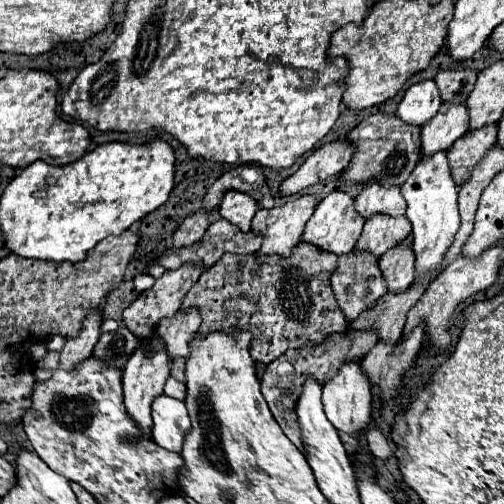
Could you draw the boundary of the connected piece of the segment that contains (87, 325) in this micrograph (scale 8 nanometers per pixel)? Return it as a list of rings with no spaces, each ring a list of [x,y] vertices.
[[[92,310],[90,316],[84,320],[84,326],[80,330],[78,338],[66,338],[62,352],[48,352],[40,362],[40,370],[70,370],[76,368],[82,360],[86,360],[92,354],[92,348],[100,336],[100,324],[102,314],[98,310]]]

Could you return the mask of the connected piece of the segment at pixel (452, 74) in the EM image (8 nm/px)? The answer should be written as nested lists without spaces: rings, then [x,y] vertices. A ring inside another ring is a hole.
[[[440,70],[436,76],[436,84],[440,90],[442,102],[460,104],[464,102],[474,88],[476,72],[474,70]]]

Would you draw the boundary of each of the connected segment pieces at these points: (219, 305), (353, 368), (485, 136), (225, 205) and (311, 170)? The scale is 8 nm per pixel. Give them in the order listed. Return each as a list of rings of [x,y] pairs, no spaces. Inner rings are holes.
[[[300,242],[288,258],[268,256],[264,262],[258,262],[254,254],[224,254],[190,288],[180,310],[200,310],[202,324],[198,334],[234,334],[236,330],[248,330],[252,334],[252,358],[256,362],[270,364],[288,348],[300,348],[304,342],[322,344],[326,336],[346,330],[348,322],[330,288],[334,268],[338,268],[336,256],[304,242]]]
[[[358,362],[344,364],[340,368],[340,372],[332,380],[328,380],[324,384],[324,388],[322,388],[322,402],[324,402],[324,410],[326,410],[326,416],[332,422],[332,426],[336,430],[340,430],[340,432],[346,432],[354,440],[358,440],[360,432],[370,424],[370,414],[372,414],[370,382],[368,382],[368,378],[362,372]]]
[[[490,124],[480,130],[464,134],[448,150],[450,172],[458,186],[462,186],[464,180],[470,178],[470,172],[478,164],[478,160],[482,160],[482,156],[496,144],[496,134],[498,134],[498,126]]]
[[[236,190],[226,192],[226,196],[220,204],[220,216],[226,218],[228,222],[236,224],[242,232],[250,232],[250,222],[254,218],[256,210],[258,210],[256,202],[248,194],[242,194]]]
[[[346,140],[324,144],[314,154],[310,154],[306,162],[290,178],[286,178],[280,184],[280,194],[292,196],[302,192],[304,188],[310,188],[326,178],[340,174],[348,166],[352,152],[354,148]]]

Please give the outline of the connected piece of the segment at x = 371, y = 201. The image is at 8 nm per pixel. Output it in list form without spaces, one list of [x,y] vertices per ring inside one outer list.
[[[368,184],[362,188],[354,202],[356,212],[368,220],[374,214],[388,214],[388,216],[404,216],[406,200],[402,200],[400,188],[384,188],[380,184]]]

